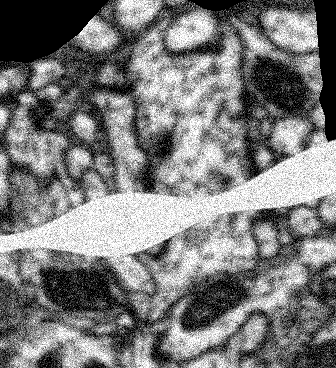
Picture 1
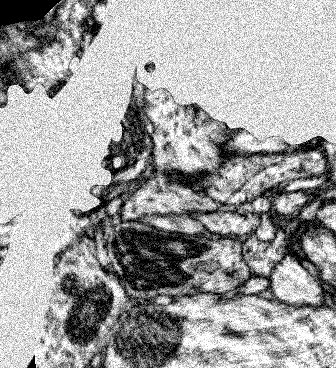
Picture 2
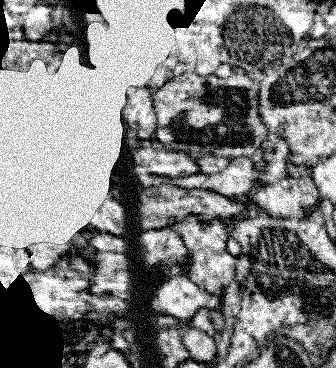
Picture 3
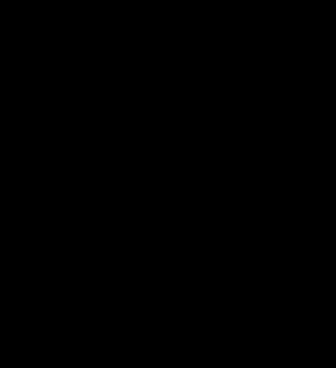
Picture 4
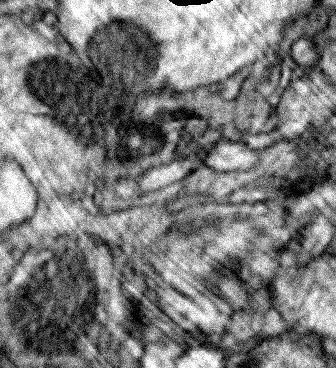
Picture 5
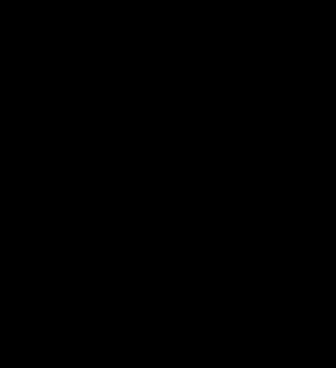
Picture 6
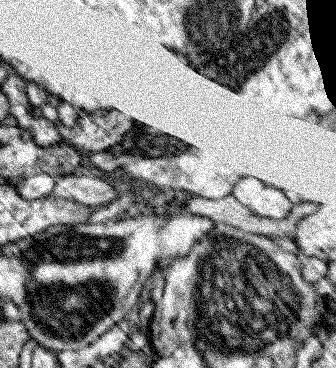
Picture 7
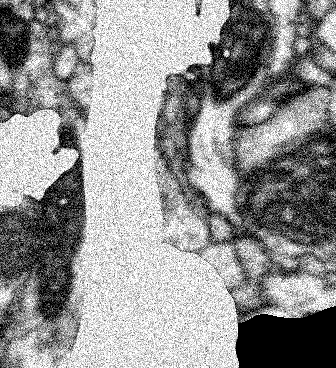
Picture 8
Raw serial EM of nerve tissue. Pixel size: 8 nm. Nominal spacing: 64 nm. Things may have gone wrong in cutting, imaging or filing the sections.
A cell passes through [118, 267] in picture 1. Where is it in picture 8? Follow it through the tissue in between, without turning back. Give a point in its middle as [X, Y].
[85, 89]

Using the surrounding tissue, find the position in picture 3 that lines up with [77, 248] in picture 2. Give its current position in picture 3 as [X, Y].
[316, 142]

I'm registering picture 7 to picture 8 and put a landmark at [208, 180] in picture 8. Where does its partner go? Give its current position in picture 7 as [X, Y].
[187, 223]

